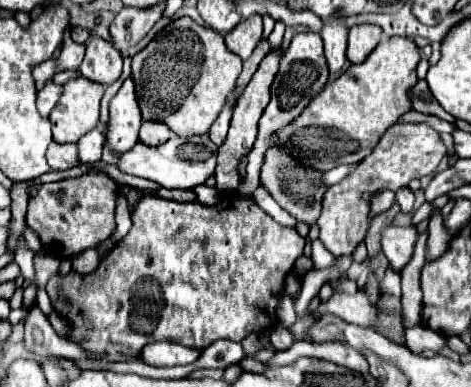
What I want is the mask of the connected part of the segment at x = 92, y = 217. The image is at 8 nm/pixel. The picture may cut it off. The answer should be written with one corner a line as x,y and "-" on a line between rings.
87,172
79,178
67,178
43,184
29,200
27,226
41,238
43,250
55,258
73,258
75,254
105,242
115,228
117,184
101,172

